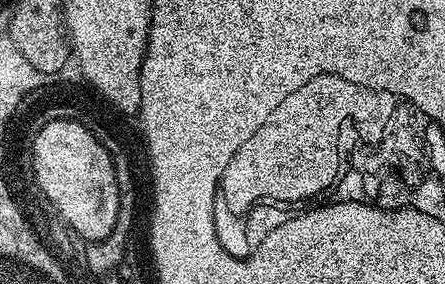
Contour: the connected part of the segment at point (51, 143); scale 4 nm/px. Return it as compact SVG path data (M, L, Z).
M67 118L44 130L37 143L34 166L38 166L39 181L43 183L42 191L50 209L87 242L110 238L118 220L119 196L119 181L111 153L89 128L83 131L71 125Z

